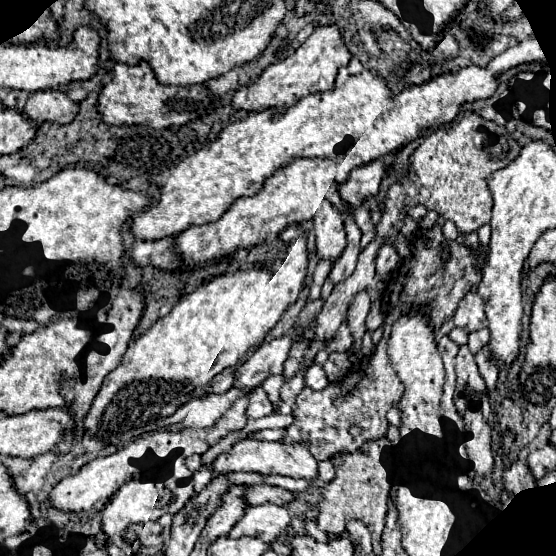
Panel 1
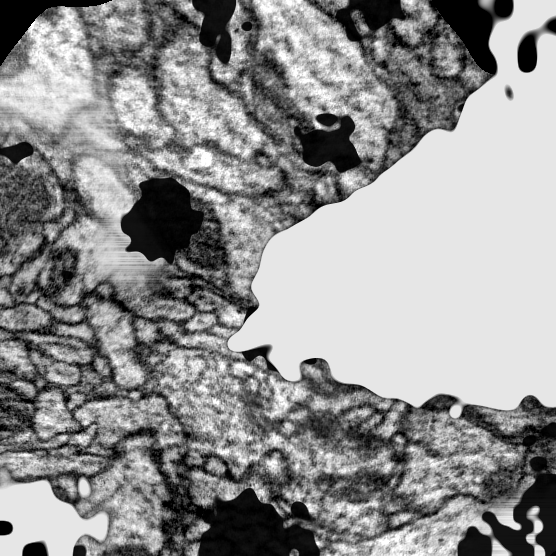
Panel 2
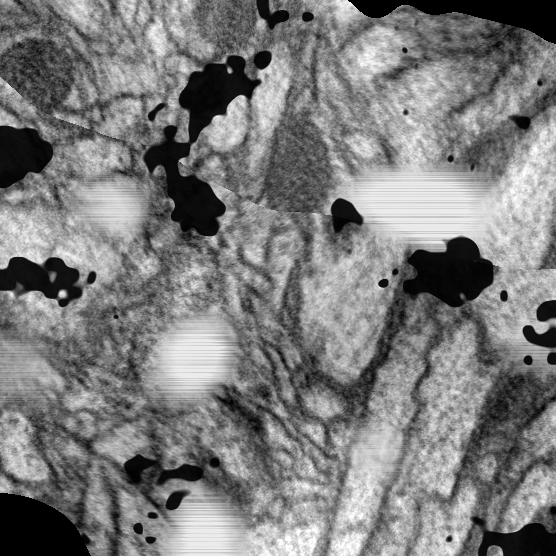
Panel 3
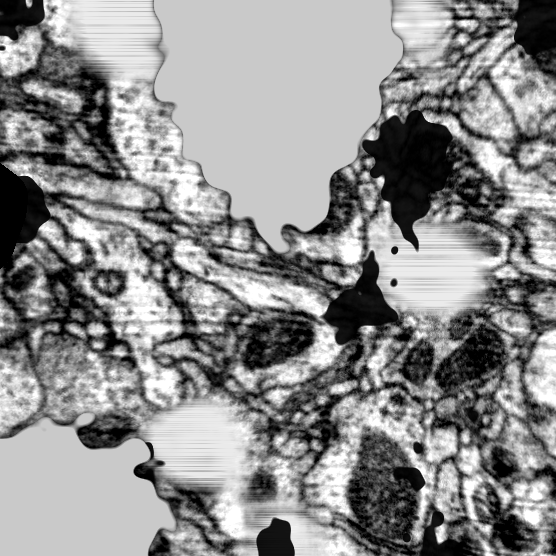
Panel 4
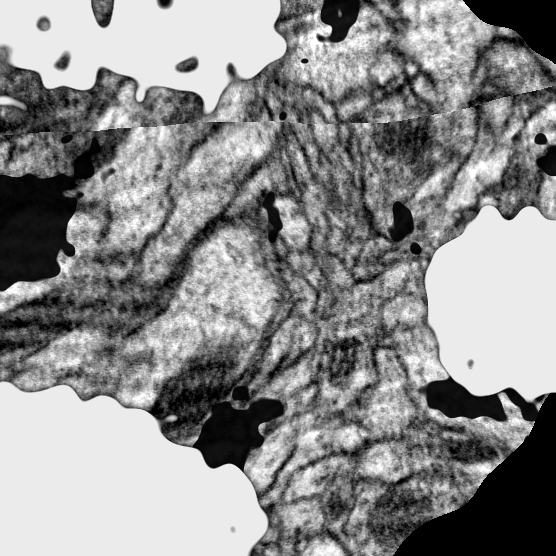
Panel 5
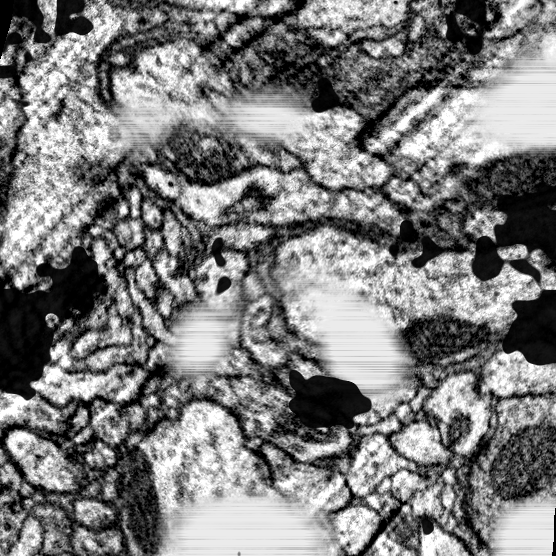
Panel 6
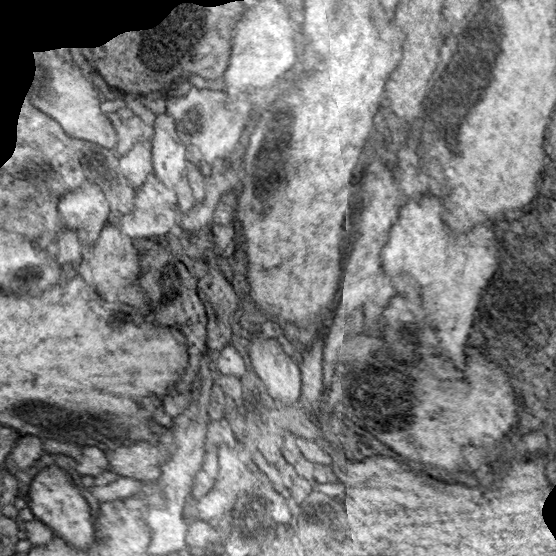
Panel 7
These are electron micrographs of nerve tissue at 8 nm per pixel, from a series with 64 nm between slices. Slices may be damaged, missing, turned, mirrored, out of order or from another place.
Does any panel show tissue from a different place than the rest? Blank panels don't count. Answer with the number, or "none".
4

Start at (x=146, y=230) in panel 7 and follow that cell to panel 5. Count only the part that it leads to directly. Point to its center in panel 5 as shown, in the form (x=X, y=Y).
(x=317, y=439)

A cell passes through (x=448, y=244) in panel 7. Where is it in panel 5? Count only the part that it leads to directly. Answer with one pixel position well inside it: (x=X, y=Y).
(x=131, y=185)

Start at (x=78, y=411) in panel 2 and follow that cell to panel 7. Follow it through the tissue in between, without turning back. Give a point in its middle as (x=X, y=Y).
(x=113, y=266)

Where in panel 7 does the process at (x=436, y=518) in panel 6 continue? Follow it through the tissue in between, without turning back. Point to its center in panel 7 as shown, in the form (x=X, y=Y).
(x=127, y=134)

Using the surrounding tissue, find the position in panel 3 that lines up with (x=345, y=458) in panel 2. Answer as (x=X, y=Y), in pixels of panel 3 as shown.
(x=238, y=463)

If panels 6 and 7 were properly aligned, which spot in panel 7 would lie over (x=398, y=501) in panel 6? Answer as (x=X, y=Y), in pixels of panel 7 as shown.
(x=115, y=174)

